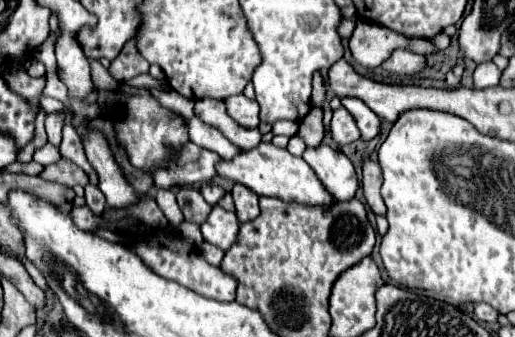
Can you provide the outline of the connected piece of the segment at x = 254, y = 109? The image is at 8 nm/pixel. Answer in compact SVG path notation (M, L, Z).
M238 94L230 100L226 100L226 110L232 116L232 120L238 120L244 128L258 128L258 102L248 100L244 94Z

